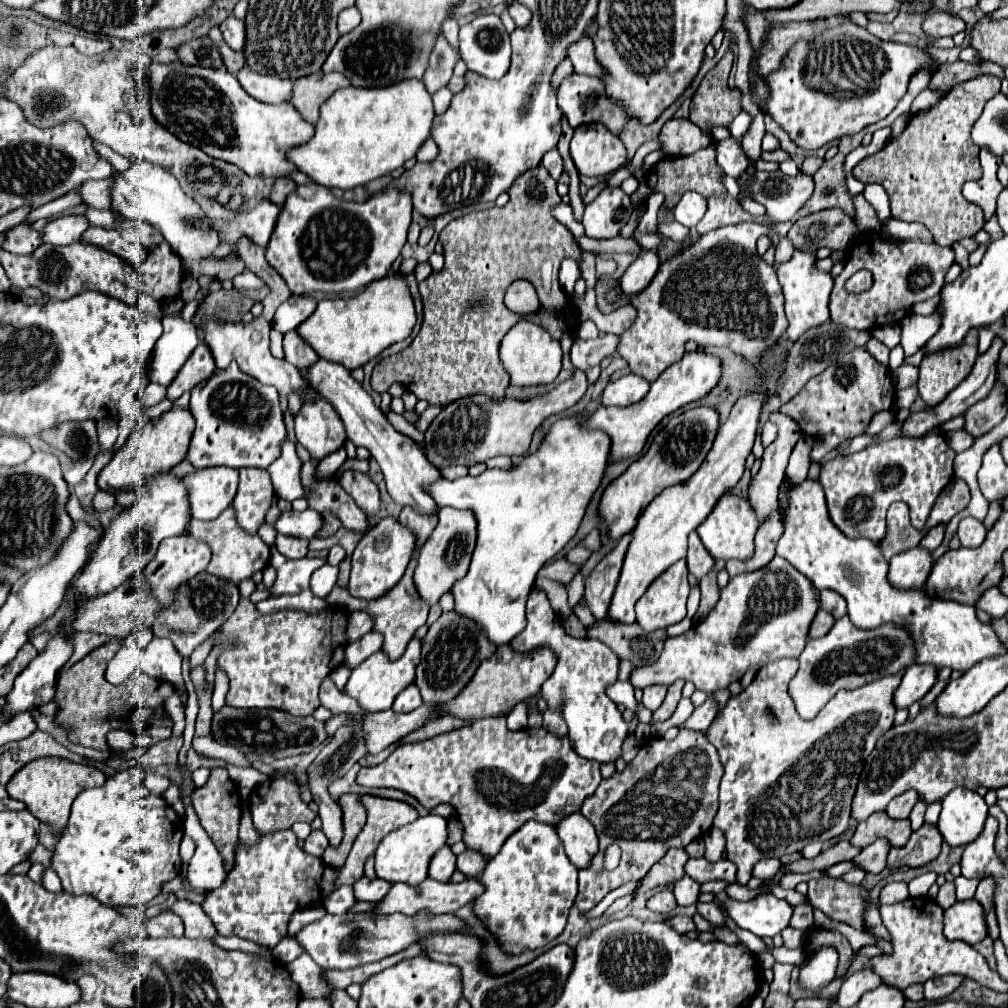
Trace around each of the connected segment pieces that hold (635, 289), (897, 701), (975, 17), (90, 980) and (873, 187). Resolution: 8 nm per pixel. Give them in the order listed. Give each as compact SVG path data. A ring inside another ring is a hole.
M647 250L641 256L637 256L637 260L627 268L627 272L621 278L621 290L627 296L637 296L639 292L643 292L653 276L657 274L659 268L659 256L657 250Z
M913 664L907 668L907 672L901 678L901 684L897 686L893 694L893 704L897 710L909 708L913 702L919 702L935 684L937 670L927 664Z
M973 7L973 8L962 9L960 12L957 13L957 16L963 18L963 20L965 20L967 24L967 30L966 30L967 37L965 38L963 44L960 45L963 46L963 48L967 48L967 46L970 46L970 33L974 25L978 22L979 19L982 18L982 14L980 11L979 15L977 8Z
M85 974L85 976L79 978L79 984L81 984L81 990L85 992L83 1000L91 1000L95 996L95 992L97 992L97 978L91 976L91 974Z
M865 184L865 192L863 194L865 194L865 200L877 210L881 220L891 216L891 212L889 212L889 198L887 198L887 194L885 194L881 184Z

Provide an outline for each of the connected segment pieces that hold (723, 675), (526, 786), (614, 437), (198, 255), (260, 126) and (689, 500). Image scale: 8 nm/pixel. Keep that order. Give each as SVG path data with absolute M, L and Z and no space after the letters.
M775 556L767 566L755 572L737 574L721 588L719 602L709 616L689 632L667 638L663 654L651 666L637 668L631 676L635 688L651 684L673 684L675 680L691 680L697 690L707 694L727 688L729 682L741 680L749 668L801 654L805 648L809 626L819 610L819 600L809 578L795 570L787 560Z
M503 716L485 718L423 742L401 744L395 748L393 754L387 756L385 762L361 768L363 786L399 788L415 796L427 810L431 810L439 802L453 804L465 828L463 842L467 844L467 848L479 850L487 858L495 856L501 850L503 842L521 824L525 824L525 820L533 818L545 824L555 824L563 814L579 810L585 796L591 796L597 790L599 782L601 782L599 764L595 760L577 756L569 738L557 738L549 734L545 728L525 728L513 732L507 728Z
M685 352L685 356L675 362L673 366L669 366L653 384L649 394L625 408L617 408L617 406L599 406L585 422L583 428L585 430L601 430L611 438L611 450L609 450L609 462L619 462L631 456L637 456L651 430L671 412L675 412L677 408L701 400L719 380L721 376L721 368L719 368L719 358L713 354L705 354L705 352Z
M133 164L129 170L125 170L115 178L111 198L113 198L113 210L123 214L125 218L149 220L151 224L157 224L165 240L183 260L209 258L221 246L217 230L207 224L207 214L195 200L191 200L185 192L181 192L177 178L173 178L173 174L161 166Z
M181 62L153 64L149 84L153 114L165 128L209 156L239 166L249 176L283 178L297 172L297 166L287 160L287 150L309 142L315 134L315 126L303 120L293 104L273 106L255 100L223 68L199 68Z
M769 382L763 388L751 390L747 396L739 398L727 418L725 424L721 424L717 438L713 442L713 448L709 450L707 458L703 460L701 468L685 482L675 484L665 488L655 500L641 512L637 526L631 530L631 544L625 554L623 570L619 584L615 588L611 606L607 616L619 622L633 622L635 620L635 602L643 596L647 586L661 574L665 572L671 564L677 560L685 558L687 552L687 536L691 530L695 530L713 510L721 494L725 494L729 488L733 488L745 470L745 460L753 448L755 442L755 430L757 430L757 420L761 414L763 406L763 396L765 388L775 392L775 384Z

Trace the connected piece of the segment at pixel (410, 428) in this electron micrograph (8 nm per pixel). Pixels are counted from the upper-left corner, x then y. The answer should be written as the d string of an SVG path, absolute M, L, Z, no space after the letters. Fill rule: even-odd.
M387 410L385 412L385 418L393 424L393 428L397 430L397 432L401 432L401 434L407 434L407 436L411 436L413 440L417 440L417 444L421 446L421 440L423 440L423 434L413 426L413 424L409 424L401 414L397 414L397 412L393 412L393 410Z

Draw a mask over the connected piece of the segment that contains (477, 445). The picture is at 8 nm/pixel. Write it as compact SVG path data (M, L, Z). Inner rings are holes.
M575 370L573 378L559 384L555 390L537 396L533 400L511 400L495 402L483 394L467 396L445 406L439 416L429 424L425 432L425 454L435 468L447 468L451 464L473 466L477 462L487 462L489 458L507 454L507 456L525 456L531 444L531 436L541 422L569 406L573 406L587 390L587 374Z

